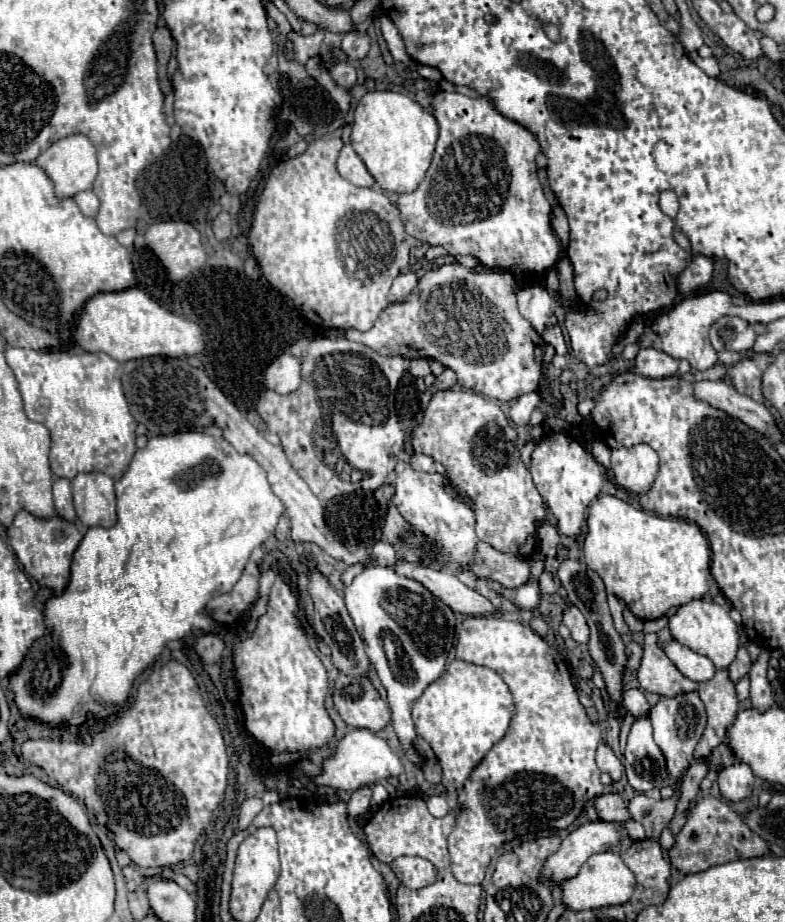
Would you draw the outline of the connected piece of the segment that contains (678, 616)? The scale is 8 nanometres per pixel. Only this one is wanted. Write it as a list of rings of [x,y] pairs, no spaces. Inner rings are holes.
[[[700,598],[700,600],[690,600],[690,602],[682,604],[678,608],[678,612],[668,618],[668,628],[670,628],[670,634],[674,640],[688,646],[696,654],[708,656],[716,668],[728,668],[730,662],[736,658],[736,650],[740,644],[736,624],[728,616],[728,612],[716,602]]]

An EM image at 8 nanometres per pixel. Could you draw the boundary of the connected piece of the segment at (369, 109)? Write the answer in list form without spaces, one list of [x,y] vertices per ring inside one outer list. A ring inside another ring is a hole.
[[[374,90],[364,94],[354,110],[352,148],[376,178],[376,184],[386,192],[412,192],[422,182],[436,148],[436,140],[438,122],[406,94]]]

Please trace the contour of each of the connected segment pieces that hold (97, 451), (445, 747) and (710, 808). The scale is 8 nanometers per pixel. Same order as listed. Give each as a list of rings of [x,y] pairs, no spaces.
[[[8,348],[6,362],[14,370],[24,398],[24,410],[30,420],[42,422],[50,430],[50,468],[56,476],[72,480],[78,472],[104,472],[118,480],[136,452],[136,420],[130,416],[128,402],[122,392],[120,376],[122,364],[114,358],[98,352],[78,352],[78,350],[58,350],[58,352],[38,352],[32,348]]]
[[[454,660],[446,672],[430,684],[412,710],[416,732],[424,738],[442,766],[442,784],[448,792],[462,788],[474,766],[506,734],[514,716],[514,702],[506,682],[490,668]]]
[[[706,796],[692,806],[684,828],[676,836],[676,846],[668,854],[672,866],[676,866],[682,874],[694,874],[708,870],[710,866],[716,864],[726,864],[740,858],[764,856],[768,854],[768,846],[758,834],[750,832],[750,828],[724,800]]]

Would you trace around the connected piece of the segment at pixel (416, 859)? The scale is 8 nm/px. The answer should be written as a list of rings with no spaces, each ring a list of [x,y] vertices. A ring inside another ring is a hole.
[[[400,856],[398,860],[390,862],[390,868],[398,876],[398,880],[410,890],[430,886],[438,878],[436,866],[420,856]]]

